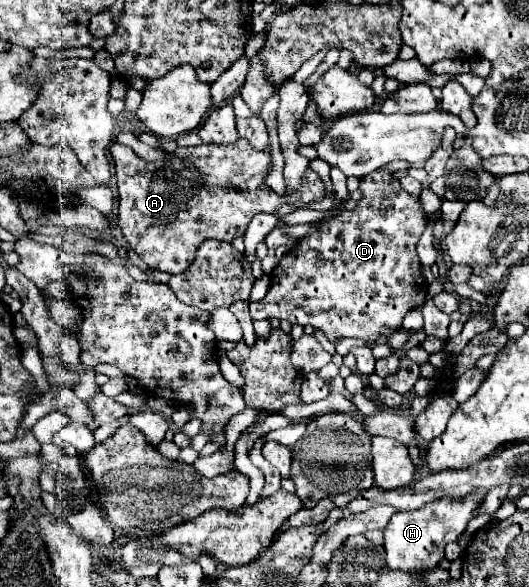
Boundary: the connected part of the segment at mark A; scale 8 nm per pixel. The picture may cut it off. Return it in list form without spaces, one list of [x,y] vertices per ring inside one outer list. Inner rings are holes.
[[[238,139],[232,145],[178,147],[172,163],[170,159],[148,163],[140,159],[132,147],[118,143],[110,147],[110,153],[116,165],[120,193],[118,227],[130,249],[150,269],[170,275],[186,271],[194,259],[194,251],[204,239],[214,237],[220,241],[232,241],[232,237],[246,231],[250,219],[260,211],[276,213],[282,203],[302,207],[324,197],[324,185],[310,169],[306,173],[306,183],[298,191],[286,189],[284,197],[274,193],[264,183],[266,167],[270,163],[268,151],[258,153],[246,143],[246,139]],[[198,181],[202,181],[202,195]]]

